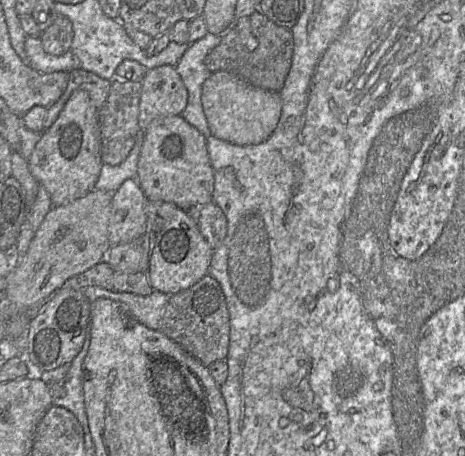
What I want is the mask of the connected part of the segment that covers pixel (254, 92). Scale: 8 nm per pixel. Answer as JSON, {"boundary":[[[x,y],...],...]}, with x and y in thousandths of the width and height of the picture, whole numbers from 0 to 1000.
{"boundary":[[[490,156],[460,158],[439,180],[434,230],[456,294],[516,320],[572,309],[594,283],[606,248],[602,204],[548,191]]]}

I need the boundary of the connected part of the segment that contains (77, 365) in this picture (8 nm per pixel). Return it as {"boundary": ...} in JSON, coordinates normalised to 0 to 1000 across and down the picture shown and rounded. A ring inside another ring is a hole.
{"boundary":[[[189,711],[178,761],[151,796],[148,814],[133,836],[140,868],[114,875],[114,888],[148,899],[183,941],[191,941],[191,934],[181,886],[176,803],[194,757],[194,724]]]}

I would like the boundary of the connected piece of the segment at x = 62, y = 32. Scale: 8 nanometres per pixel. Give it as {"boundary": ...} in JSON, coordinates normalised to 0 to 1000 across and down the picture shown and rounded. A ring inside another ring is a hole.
{"boundary":[[[123,31],[112,53],[90,68],[86,88],[99,116],[125,123],[153,110],[157,81],[159,68],[151,42]]]}

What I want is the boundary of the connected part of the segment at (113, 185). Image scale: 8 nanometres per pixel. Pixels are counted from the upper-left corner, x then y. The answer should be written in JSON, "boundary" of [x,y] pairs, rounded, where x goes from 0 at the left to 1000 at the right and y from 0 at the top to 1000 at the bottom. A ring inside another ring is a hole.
{"boundary":[[[308,289],[299,294],[284,331],[267,355],[252,364],[237,364],[230,360],[219,362],[217,379],[206,401],[204,414],[245,423],[271,395],[295,395],[297,357],[305,322]]]}

